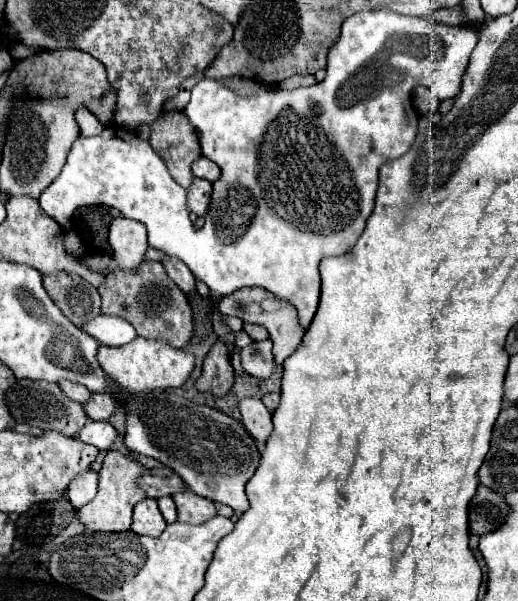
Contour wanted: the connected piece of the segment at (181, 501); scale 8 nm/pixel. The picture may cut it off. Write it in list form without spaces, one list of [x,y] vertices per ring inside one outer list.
[[[180,491],[180,493],[172,495],[172,499],[178,507],[178,521],[182,521],[182,523],[198,525],[216,515],[214,503],[192,491]]]

